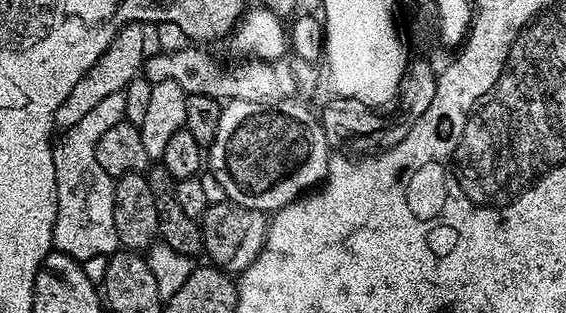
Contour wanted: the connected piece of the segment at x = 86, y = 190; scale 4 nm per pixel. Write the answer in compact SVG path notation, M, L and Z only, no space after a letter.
M123 91L109 94L83 119L66 129L52 149L56 175L56 221L52 243L55 251L65 252L73 260L86 261L95 256L109 257L121 247L114 230L114 180L98 166L98 138L110 126L124 120L126 98Z

